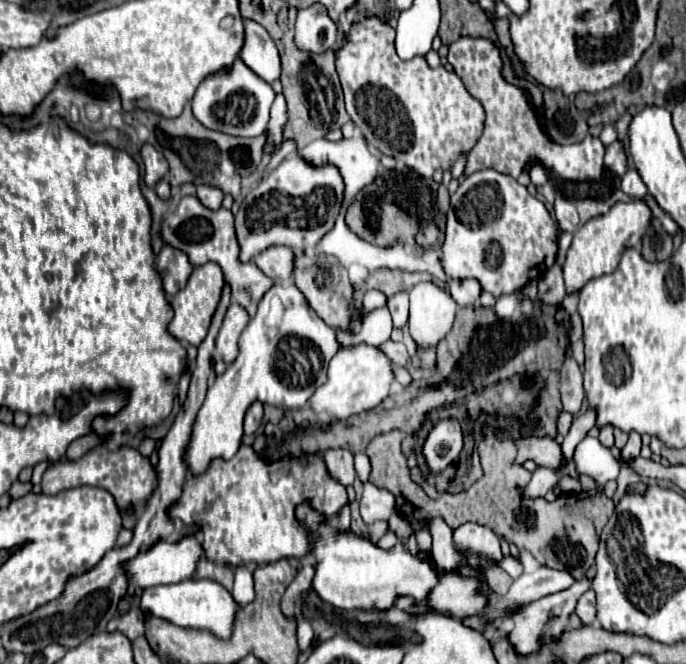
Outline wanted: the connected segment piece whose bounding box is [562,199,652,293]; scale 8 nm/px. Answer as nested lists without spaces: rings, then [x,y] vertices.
[[[630,201],[630,203],[616,203],[606,215],[590,219],[584,227],[580,227],[574,233],[572,245],[566,253],[566,259],[562,263],[564,271],[564,283],[566,293],[580,293],[580,289],[594,277],[600,277],[604,273],[612,273],[616,265],[620,263],[622,253],[628,247],[634,247],[640,243],[648,223],[650,223],[650,209],[642,201]]]

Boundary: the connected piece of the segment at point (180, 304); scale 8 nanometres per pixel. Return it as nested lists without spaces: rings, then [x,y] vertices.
[[[206,263],[206,265],[200,265],[200,267],[194,267],[188,283],[184,289],[180,289],[170,305],[174,309],[174,317],[168,325],[168,331],[178,339],[178,341],[186,341],[194,347],[198,347],[204,337],[206,337],[206,331],[208,331],[208,325],[210,325],[210,319],[214,315],[214,309],[220,301],[220,293],[222,293],[222,287],[224,287],[224,275],[222,275],[222,269],[216,265],[216,263]]]

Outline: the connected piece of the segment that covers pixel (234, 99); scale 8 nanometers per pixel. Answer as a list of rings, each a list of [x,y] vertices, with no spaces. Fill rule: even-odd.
[[[236,59],[230,71],[214,73],[200,83],[192,99],[192,111],[194,117],[208,129],[216,129],[234,137],[260,137],[270,121],[270,107],[274,97],[276,93],[272,85],[256,77],[256,73],[252,73],[244,61]]]

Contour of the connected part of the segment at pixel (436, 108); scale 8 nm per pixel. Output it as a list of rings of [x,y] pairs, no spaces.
[[[364,17],[344,33],[346,43],[336,51],[336,71],[344,89],[346,111],[352,123],[362,131],[368,145],[380,153],[404,161],[410,169],[424,177],[432,177],[434,171],[450,169],[462,151],[470,151],[482,135],[484,109],[466,91],[462,79],[456,73],[446,71],[442,65],[432,69],[424,57],[404,61],[396,55],[394,39],[396,31],[378,17]]]

